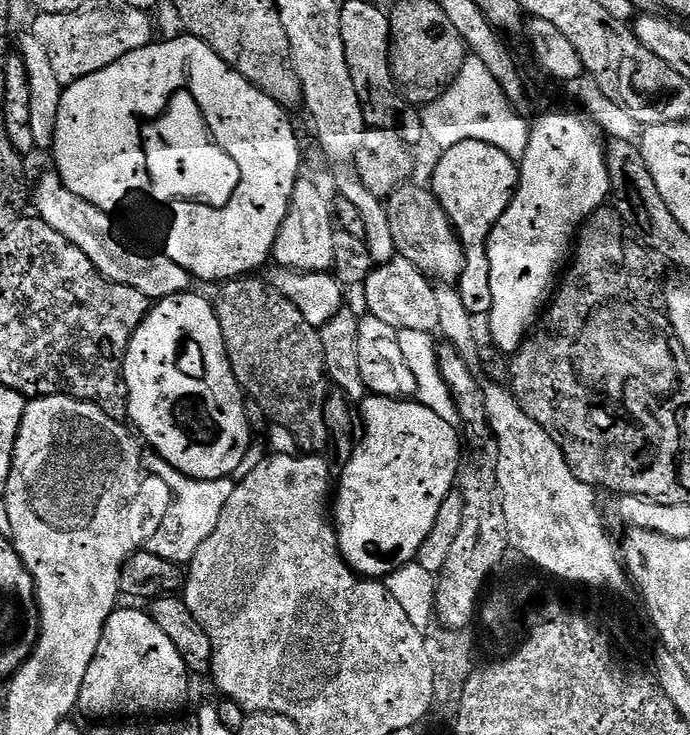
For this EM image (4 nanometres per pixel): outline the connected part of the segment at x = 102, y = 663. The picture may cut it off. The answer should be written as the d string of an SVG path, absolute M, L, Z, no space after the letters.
M117 607L110 614L106 626L102 630L102 642L98 642L98 650L90 662L90 670L86 670L86 678L82 682L80 691L79 711L88 716L100 716L96 718L112 718L108 716L120 716L116 718L140 718L143 712L160 712L156 714L168 714L175 704L184 700L188 692L188 680L190 673L184 665L182 654L166 638L166 633L159 628L158 622L147 611L139 612L136 608Z

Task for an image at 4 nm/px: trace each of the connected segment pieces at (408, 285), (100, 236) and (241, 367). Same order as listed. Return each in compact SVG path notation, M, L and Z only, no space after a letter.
M396 255L393 260L373 267L368 281L362 286L364 300L368 303L367 315L382 318L386 326L400 332L431 332L439 329L438 298L433 281L406 258Z
M48 170L37 184L35 181L34 212L40 219L54 226L54 230L58 230L62 238L74 242L74 246L78 246L78 250L82 250L82 254L86 254L86 258L94 262L96 269L106 279L122 286L130 286L134 290L142 290L149 301L165 300L193 287L194 277L185 268L178 266L178 262L165 256L163 251L139 252L126 241L120 240L116 224L112 221L115 219L109 213L98 210L98 206L78 198L78 194L70 194L70 190L66 190L62 178L54 170Z
M237 278L221 283L220 293L214 296L218 326L222 326L222 338L234 378L250 399L262 406L272 424L282 426L294 434L305 453L323 453L323 448L327 449L330 444L324 421L330 381L322 354L320 329L310 326L310 322L302 318L302 310L298 310L290 298L282 298L282 294L278 294L278 290L274 290L267 279L252 279L256 278Z

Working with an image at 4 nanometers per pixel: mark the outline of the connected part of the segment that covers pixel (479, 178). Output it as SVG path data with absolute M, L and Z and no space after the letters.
M477 140L458 142L458 146L445 148L439 155L430 190L438 198L442 210L446 210L452 229L464 247L464 272L458 281L462 306L466 306L472 317L484 318L492 311L488 239L498 218L506 214L506 206L510 206L514 198L520 170L510 154Z

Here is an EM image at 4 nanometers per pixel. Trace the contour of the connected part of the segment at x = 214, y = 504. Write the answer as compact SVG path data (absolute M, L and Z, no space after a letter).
M151 450L143 453L145 469L152 472L165 484L172 488L172 505L164 517L159 517L156 531L148 537L147 551L160 558L177 562L191 561L192 555L210 538L214 526L218 526L218 518L222 518L222 510L226 502L230 502L230 494L234 494L236 484L231 479L226 480L192 480L186 474L174 470L166 458L162 458Z

